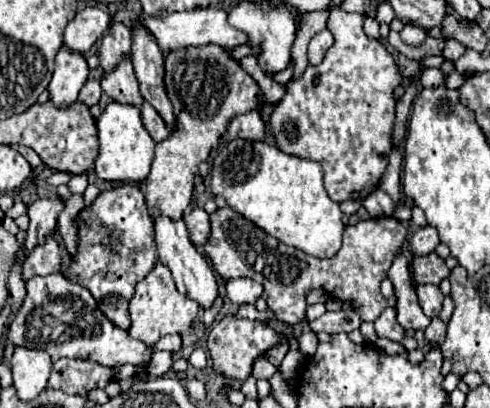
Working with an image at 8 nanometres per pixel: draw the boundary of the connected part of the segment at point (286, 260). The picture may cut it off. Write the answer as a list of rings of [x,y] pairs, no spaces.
[[[230,207],[218,209],[214,215],[210,215],[210,221],[212,221],[212,235],[210,235],[208,243],[204,245],[204,251],[212,259],[214,271],[222,279],[250,277],[250,279],[262,283],[264,285],[262,297],[268,301],[268,307],[276,313],[276,317],[280,321],[286,321],[292,325],[304,321],[306,305],[308,305],[306,295],[310,289],[324,289],[332,299],[338,299],[338,301],[354,299],[358,303],[356,311],[358,311],[360,319],[362,321],[374,321],[386,309],[386,299],[380,293],[380,281],[386,277],[386,273],[394,261],[394,255],[398,253],[398,249],[402,247],[402,243],[406,239],[406,227],[394,217],[378,217],[378,219],[358,221],[356,225],[346,225],[344,241],[342,241],[338,255],[334,255],[330,259],[318,259],[318,257],[312,257],[312,255],[308,255],[296,247],[286,247],[284,243],[270,237],[260,227],[256,227],[254,223],[244,219],[240,213],[232,211]]]

